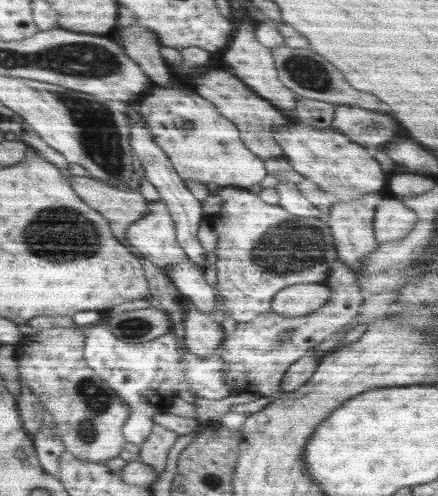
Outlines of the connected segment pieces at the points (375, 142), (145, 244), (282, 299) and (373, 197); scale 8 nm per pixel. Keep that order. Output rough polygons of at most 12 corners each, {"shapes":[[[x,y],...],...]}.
{"shapes":[[[336,105],[334,128],[364,147],[400,130],[384,112]],[[164,201],[125,238],[162,270],[189,261]],[[325,283],[296,284],[272,298],[271,310],[298,318],[324,306]],[[382,196],[336,202],[325,220],[337,261],[355,275],[378,245],[372,234]]]}

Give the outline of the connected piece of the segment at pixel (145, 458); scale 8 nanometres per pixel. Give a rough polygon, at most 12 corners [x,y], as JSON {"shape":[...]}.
{"shape":[[154,424],[141,444],[138,459],[166,468],[177,432]]}

